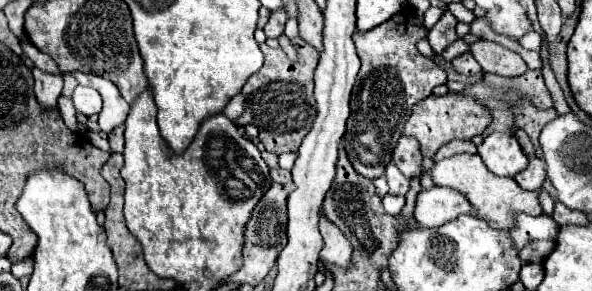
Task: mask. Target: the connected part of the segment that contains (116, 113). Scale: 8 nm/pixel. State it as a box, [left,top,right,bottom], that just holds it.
[72,72,130,134]

